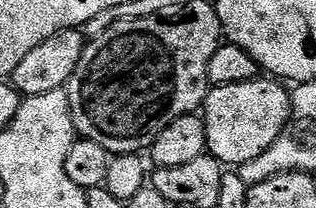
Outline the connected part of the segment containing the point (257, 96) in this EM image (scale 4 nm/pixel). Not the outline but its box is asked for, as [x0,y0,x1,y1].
[201,77,291,169]

